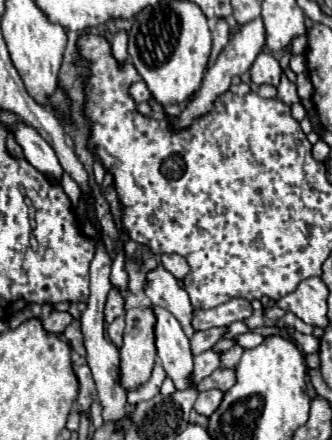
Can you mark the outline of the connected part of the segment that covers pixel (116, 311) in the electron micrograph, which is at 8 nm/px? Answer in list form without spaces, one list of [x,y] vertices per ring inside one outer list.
[[[112,288],[108,294],[108,300],[106,300],[106,310],[104,310],[106,324],[110,324],[114,318],[118,318],[122,314],[124,314],[124,294],[120,290]]]

